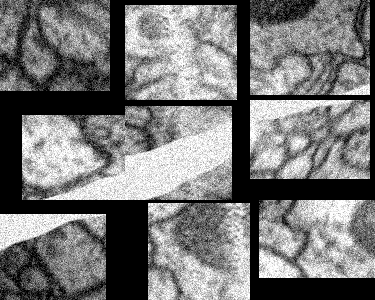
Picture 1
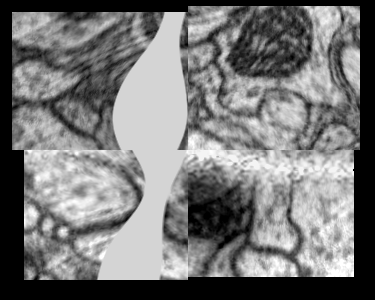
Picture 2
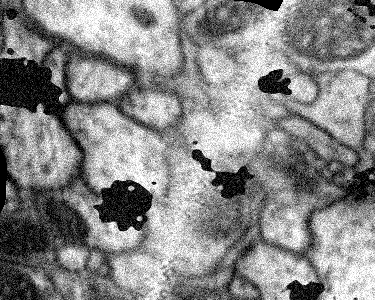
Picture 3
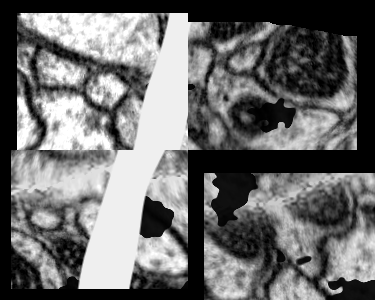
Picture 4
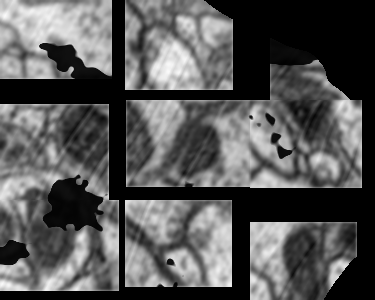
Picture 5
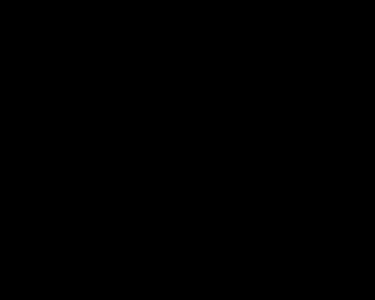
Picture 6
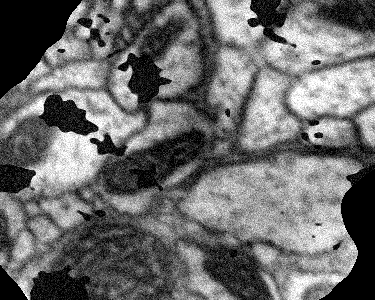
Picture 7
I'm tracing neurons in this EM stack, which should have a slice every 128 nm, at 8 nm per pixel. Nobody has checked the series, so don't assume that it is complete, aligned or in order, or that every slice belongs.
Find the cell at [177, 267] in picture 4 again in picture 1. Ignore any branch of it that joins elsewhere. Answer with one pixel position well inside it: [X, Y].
[153, 290]

